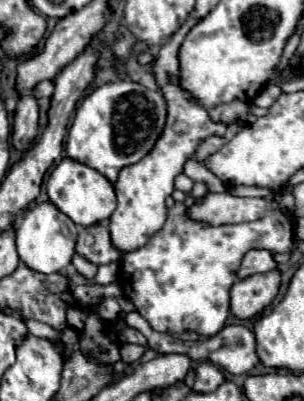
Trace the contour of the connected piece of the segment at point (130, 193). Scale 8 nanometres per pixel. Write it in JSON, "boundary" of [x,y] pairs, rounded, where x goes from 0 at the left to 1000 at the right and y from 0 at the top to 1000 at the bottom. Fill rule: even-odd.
{"boundary":[[[609,60],[563,90],[563,100],[530,115],[497,180],[510,190],[510,204],[530,219],[530,234],[549,254],[549,304],[536,314],[536,329],[523,349],[510,354],[503,374],[464,394],[457,404],[398,419],[391,444],[378,454],[378,479],[385,479],[385,524],[359,544],[359,579],[372,613],[391,618],[398,628],[431,628],[438,618],[464,618],[516,574],[536,569],[549,549],[549,519],[543,519],[543,494],[563,489],[569,449],[582,434],[602,429],[602,409],[635,389],[648,364],[688,344],[688,339],[734,339],[747,324],[740,304],[701,304],[688,294],[688,279],[655,259],[655,249],[602,224],[589,214],[589,115],[609,95],[615,75]]]}

